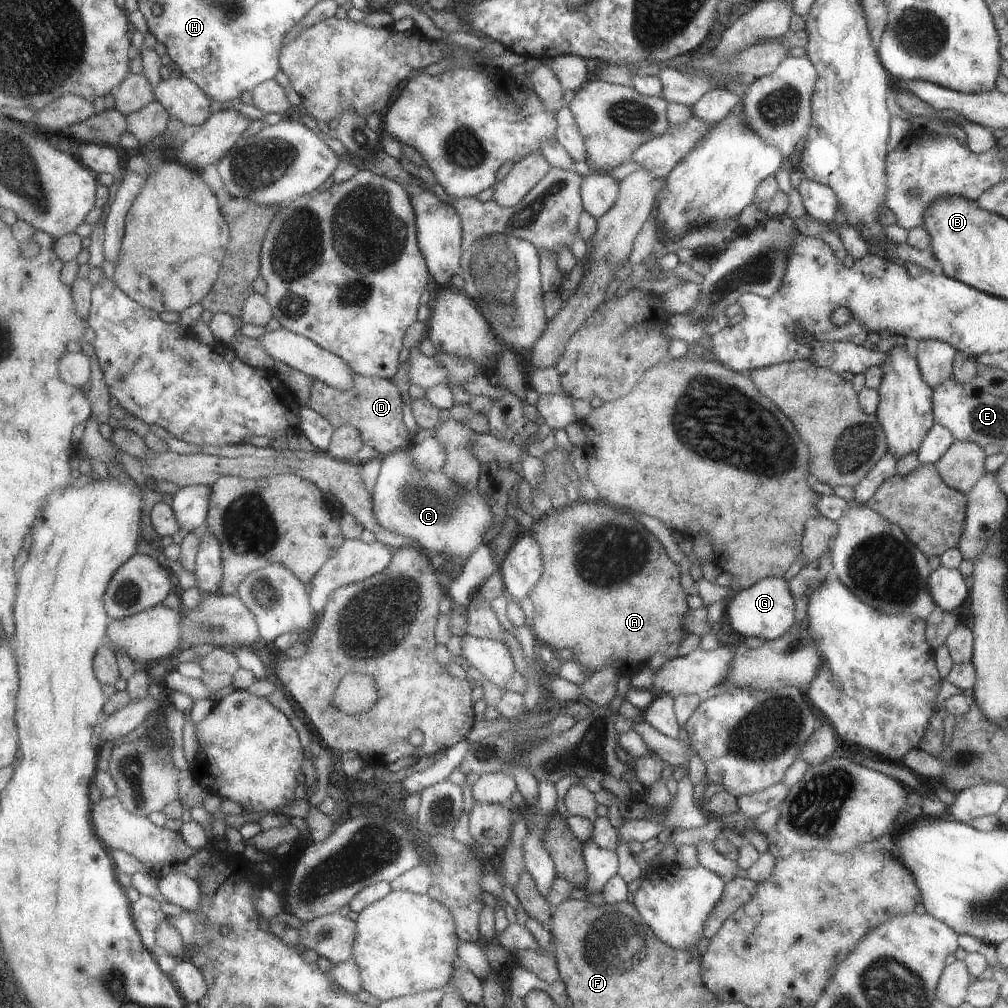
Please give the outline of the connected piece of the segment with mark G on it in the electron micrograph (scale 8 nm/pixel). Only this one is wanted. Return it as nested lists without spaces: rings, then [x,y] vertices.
[[[773,575],[736,592],[734,597],[726,601],[724,612],[733,632],[745,637],[761,637],[768,641],[781,636],[793,624],[793,598],[783,577]]]

